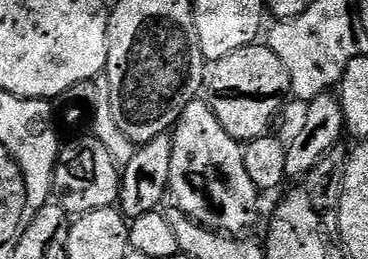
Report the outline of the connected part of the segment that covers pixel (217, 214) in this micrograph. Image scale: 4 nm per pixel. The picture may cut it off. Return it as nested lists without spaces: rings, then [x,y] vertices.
[[[194,100],[183,108],[171,131],[173,151],[168,193],[173,196],[176,209],[208,230],[241,236],[257,218],[259,191],[247,176],[243,164],[243,146],[219,124],[208,101]]]

